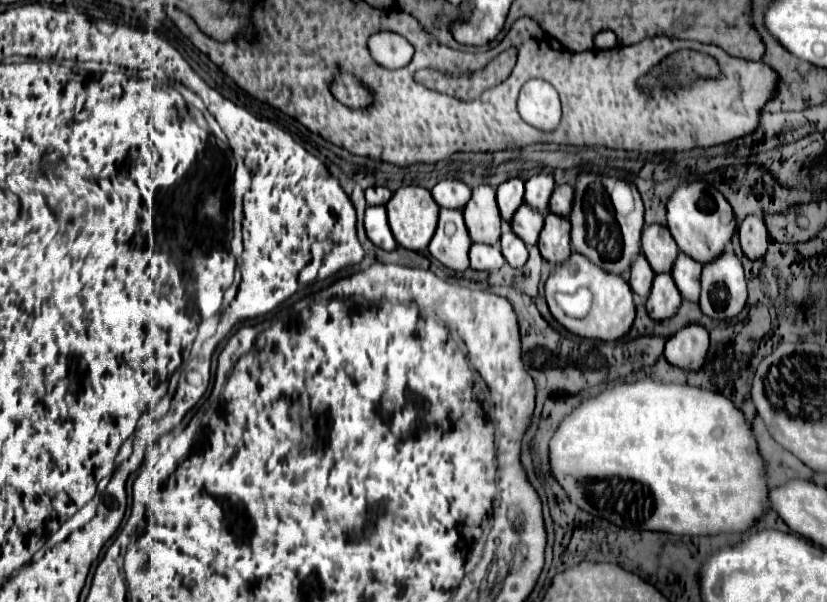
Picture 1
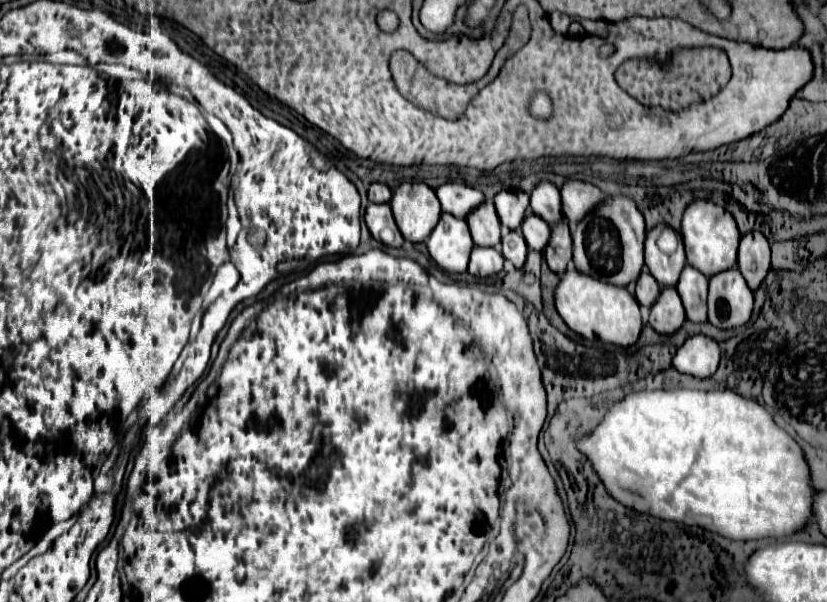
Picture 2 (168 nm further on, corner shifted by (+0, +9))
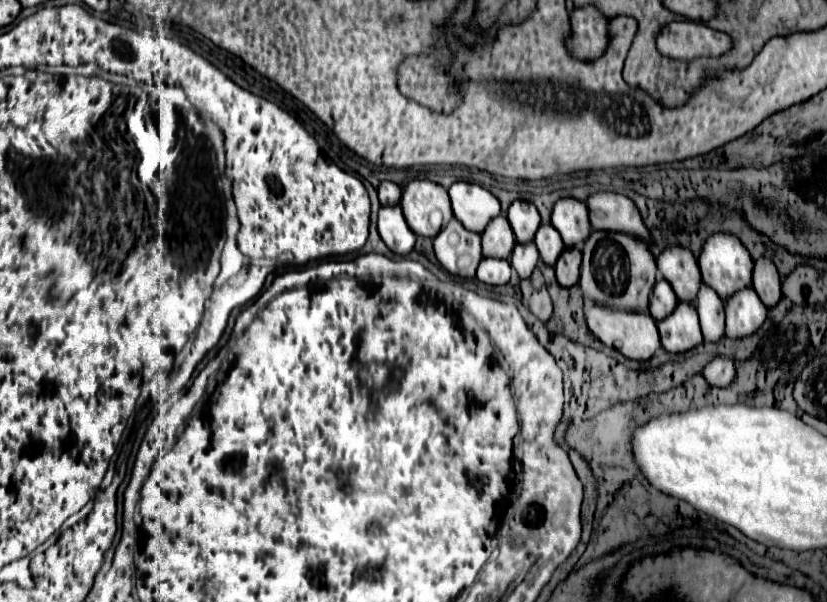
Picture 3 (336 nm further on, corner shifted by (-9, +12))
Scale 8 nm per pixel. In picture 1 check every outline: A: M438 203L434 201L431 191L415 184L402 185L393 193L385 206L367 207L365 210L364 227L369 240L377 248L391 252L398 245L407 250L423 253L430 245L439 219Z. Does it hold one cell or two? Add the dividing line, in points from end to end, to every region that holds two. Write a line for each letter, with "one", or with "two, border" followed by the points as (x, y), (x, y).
A: two, border (385, 206), (389, 228), (398, 244)

